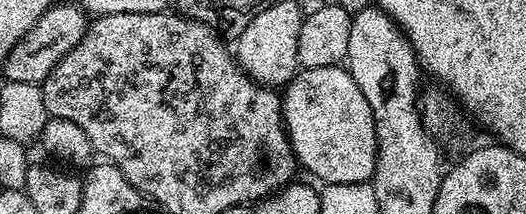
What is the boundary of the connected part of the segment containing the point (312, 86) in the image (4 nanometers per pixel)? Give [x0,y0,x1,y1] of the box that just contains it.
[282,65,377,186]

